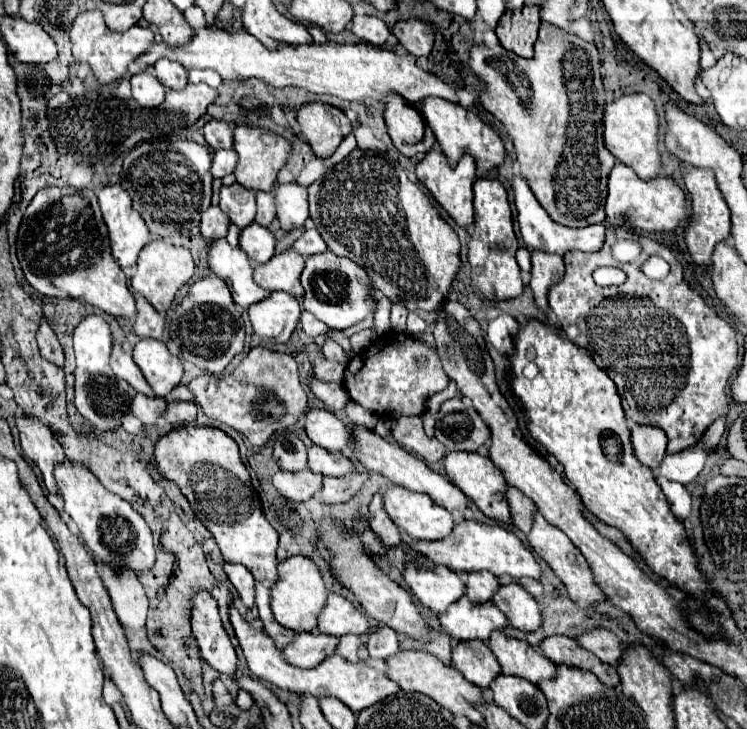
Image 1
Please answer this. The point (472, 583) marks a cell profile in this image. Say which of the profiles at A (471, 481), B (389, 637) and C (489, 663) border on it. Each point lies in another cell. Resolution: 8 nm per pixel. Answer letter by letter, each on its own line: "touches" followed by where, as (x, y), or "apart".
A: apart
B: apart
C: apart

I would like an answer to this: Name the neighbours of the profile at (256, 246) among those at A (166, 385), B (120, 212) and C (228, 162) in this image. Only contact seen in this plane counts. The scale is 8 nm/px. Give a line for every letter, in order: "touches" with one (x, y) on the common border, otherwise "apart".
A: apart
B: apart
C: apart

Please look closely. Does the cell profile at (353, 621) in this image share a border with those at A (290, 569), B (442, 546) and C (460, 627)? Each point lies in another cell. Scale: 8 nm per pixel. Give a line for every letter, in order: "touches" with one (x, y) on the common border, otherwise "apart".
A: touches (322, 609)
B: apart
C: apart

